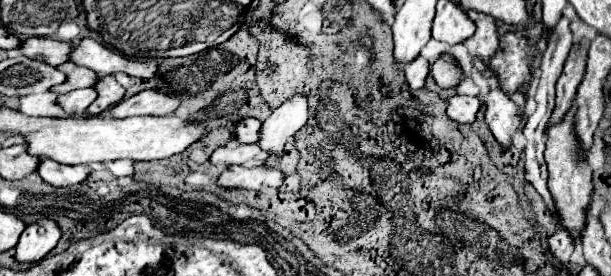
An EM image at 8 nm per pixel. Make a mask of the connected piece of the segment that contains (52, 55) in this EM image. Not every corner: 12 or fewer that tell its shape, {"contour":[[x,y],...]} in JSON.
{"contour":[[53,38],[21,40],[17,50],[51,66],[67,62],[71,44]]}

